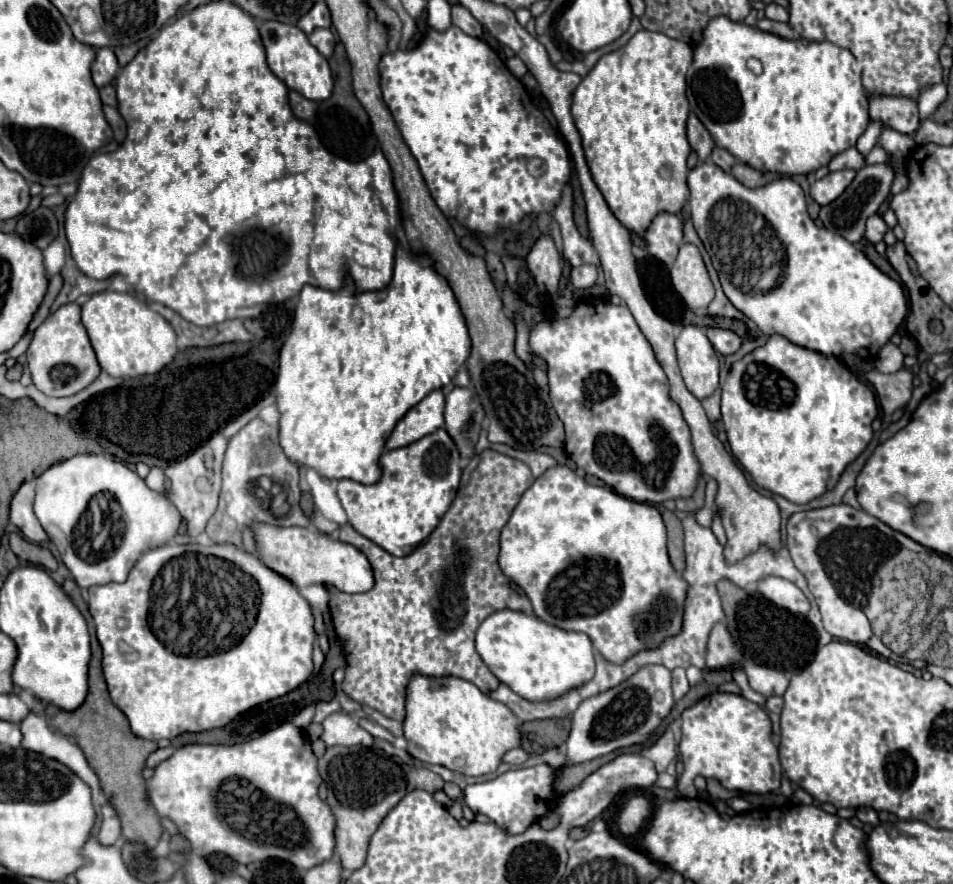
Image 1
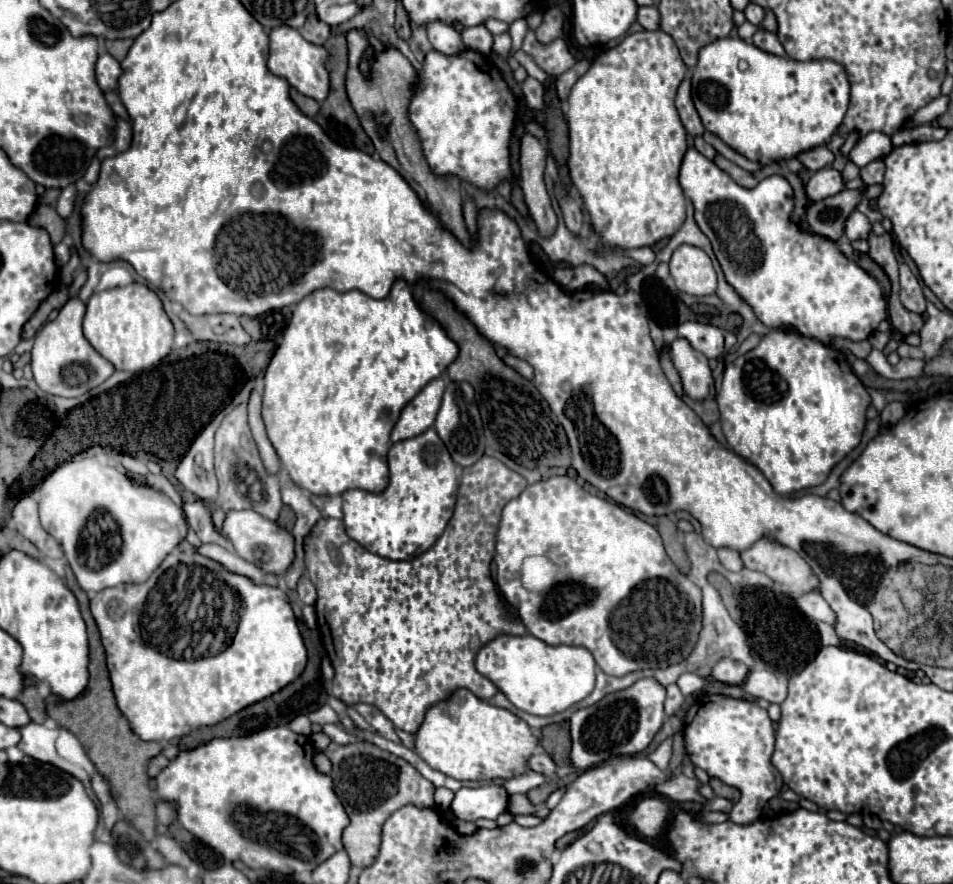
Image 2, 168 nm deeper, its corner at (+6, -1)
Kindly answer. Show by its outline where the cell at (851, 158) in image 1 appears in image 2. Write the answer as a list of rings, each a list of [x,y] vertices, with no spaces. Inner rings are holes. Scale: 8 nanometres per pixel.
[[[816,146],[816,148],[810,148],[806,152],[800,152],[796,156],[806,168],[810,168],[812,172],[824,168],[824,166],[830,166],[832,160],[834,160],[834,154],[826,148],[826,146]]]

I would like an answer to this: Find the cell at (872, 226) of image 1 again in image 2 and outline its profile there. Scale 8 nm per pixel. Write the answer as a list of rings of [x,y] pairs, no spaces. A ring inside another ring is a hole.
[[[854,210],[854,212],[850,214],[850,220],[846,220],[846,232],[844,232],[844,236],[846,236],[850,242],[860,240],[860,238],[868,238],[870,228],[872,228],[872,226],[870,226],[868,218],[866,218],[862,212]]]

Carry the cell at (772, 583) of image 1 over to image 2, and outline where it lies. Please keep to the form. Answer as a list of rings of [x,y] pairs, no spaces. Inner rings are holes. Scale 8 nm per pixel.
[[[808,592],[804,596],[800,596],[798,600],[794,600],[796,606],[812,620],[822,620],[830,626],[834,626],[834,612],[832,608],[826,604],[826,600],[818,594],[818,592]]]

